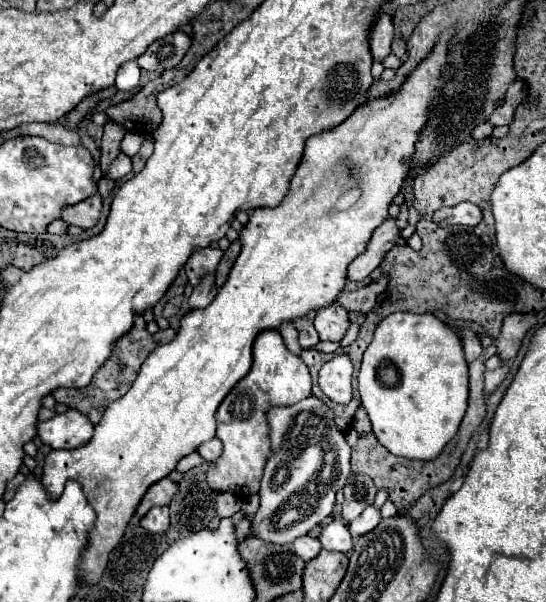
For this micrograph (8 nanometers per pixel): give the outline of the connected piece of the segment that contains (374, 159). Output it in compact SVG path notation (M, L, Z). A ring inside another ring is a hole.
M438 45L436 53L432 53L432 57L428 57L428 61L424 61L424 65L420 65L412 77L408 77L408 83L404 83L404 89L400 89L396 97L366 101L336 129L310 137L306 141L302 161L290 179L290 189L280 205L274 209L252 211L248 225L242 227L238 237L242 251L214 301L204 309L186 313L174 341L156 347L146 357L128 393L106 407L102 421L94 427L94 435L86 445L68 451L50 451L46 455L42 481L50 497L60 497L64 483L68 479L76 479L82 483L82 489L98 515L88 543L88 553L84 553L82 583L96 581L96 577L100 577L108 561L108 553L122 539L126 525L146 489L168 477L180 457L190 455L202 443L214 439L214 413L230 389L244 379L244 375L248 375L252 367L252 345L258 333L278 329L282 323L294 323L296 319L306 317L310 311L328 307L344 289L348 265L366 251L374 229L388 217L388 207L406 179L404 161L412 157L416 133L420 133L420 125L424 125L424 117L428 117L428 105L436 101L432 81L436 81L436 73L440 73L440 69L444 69L444 45Z

